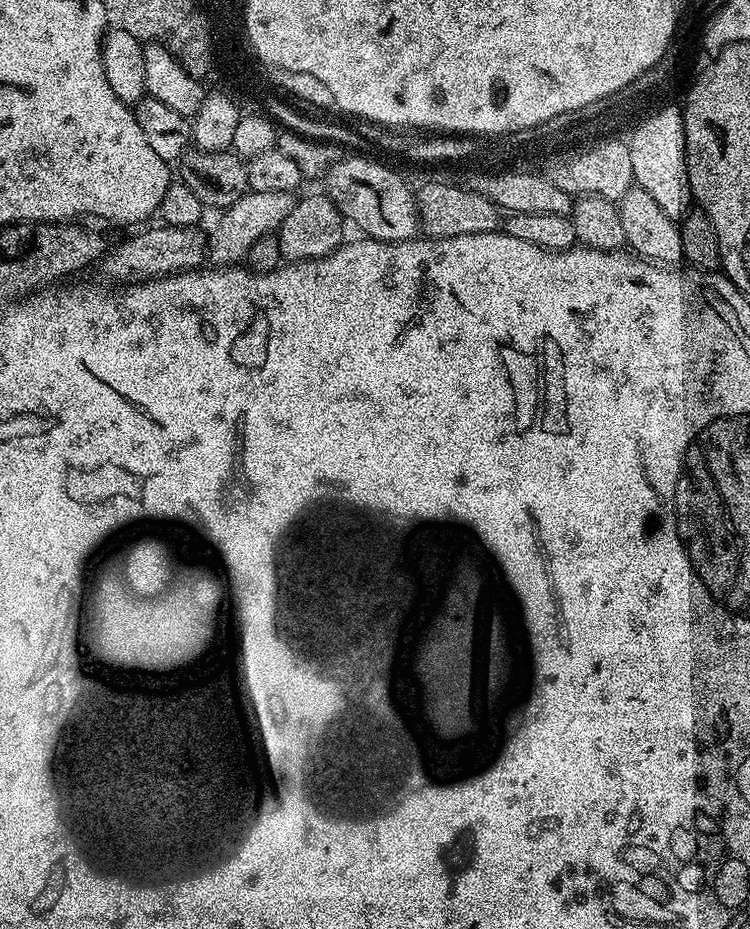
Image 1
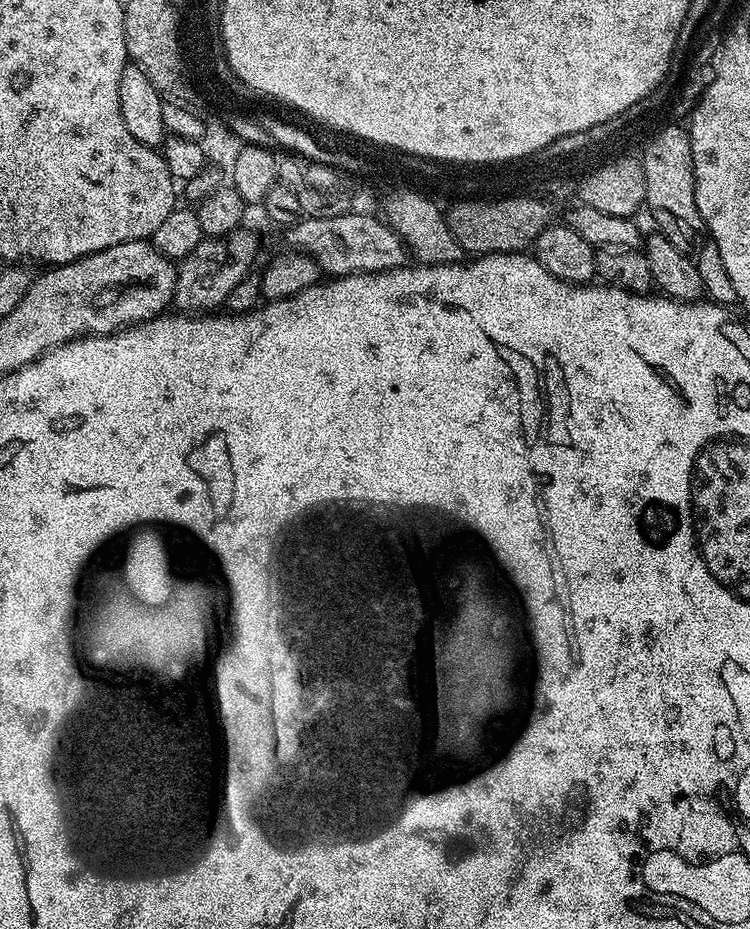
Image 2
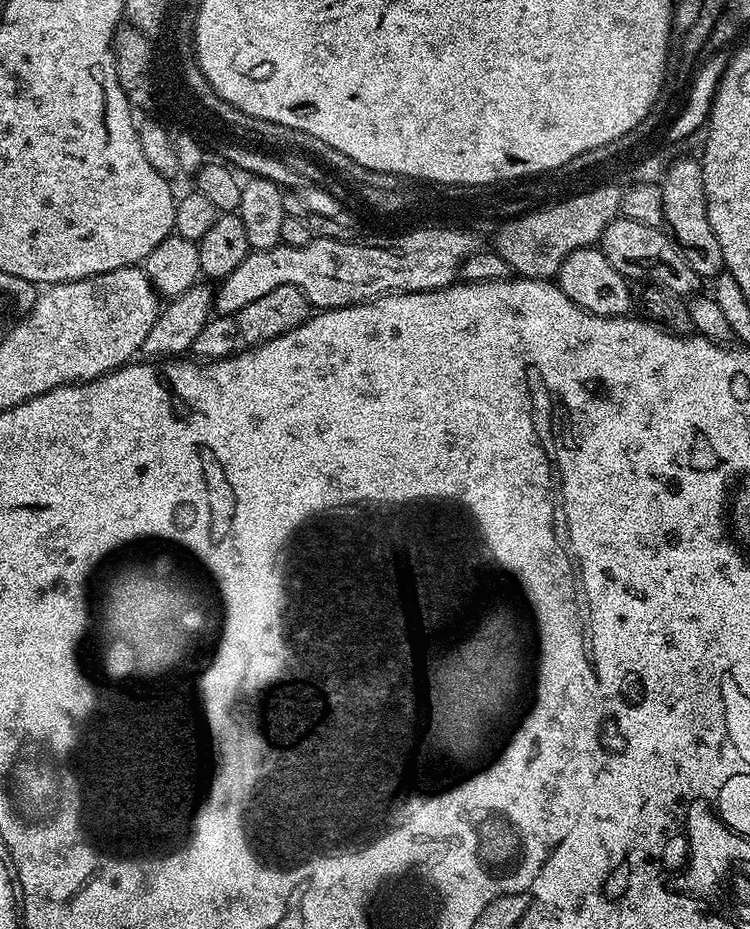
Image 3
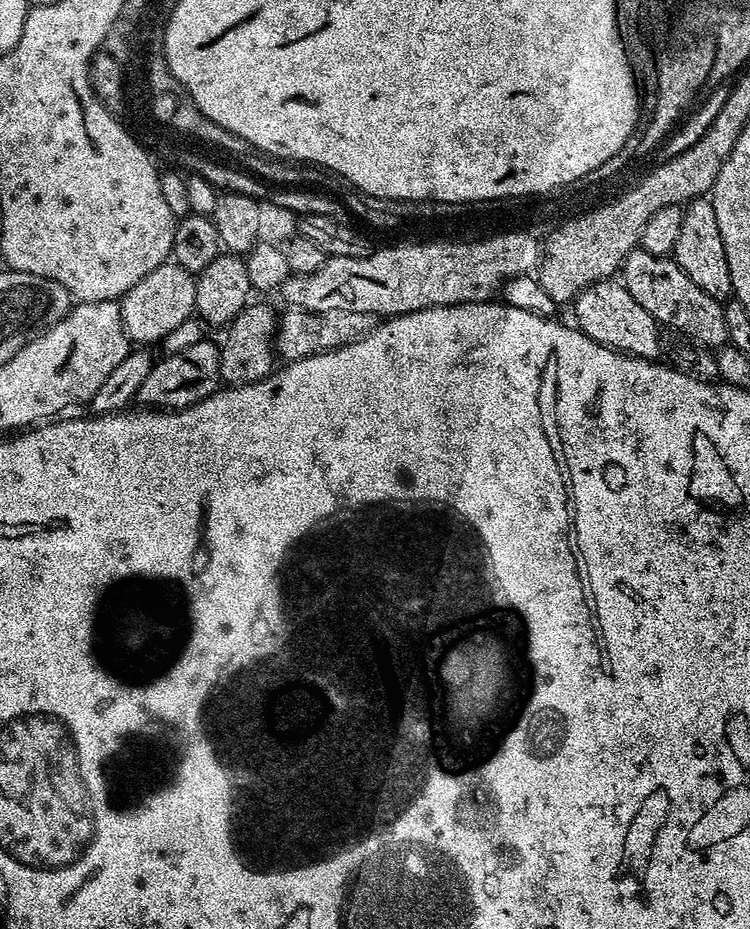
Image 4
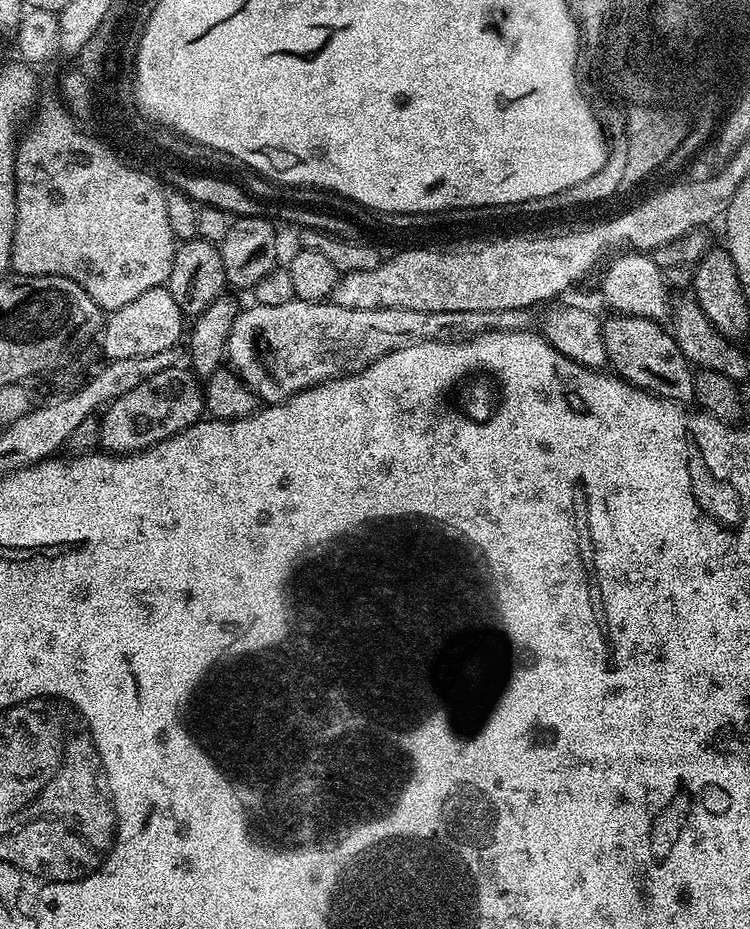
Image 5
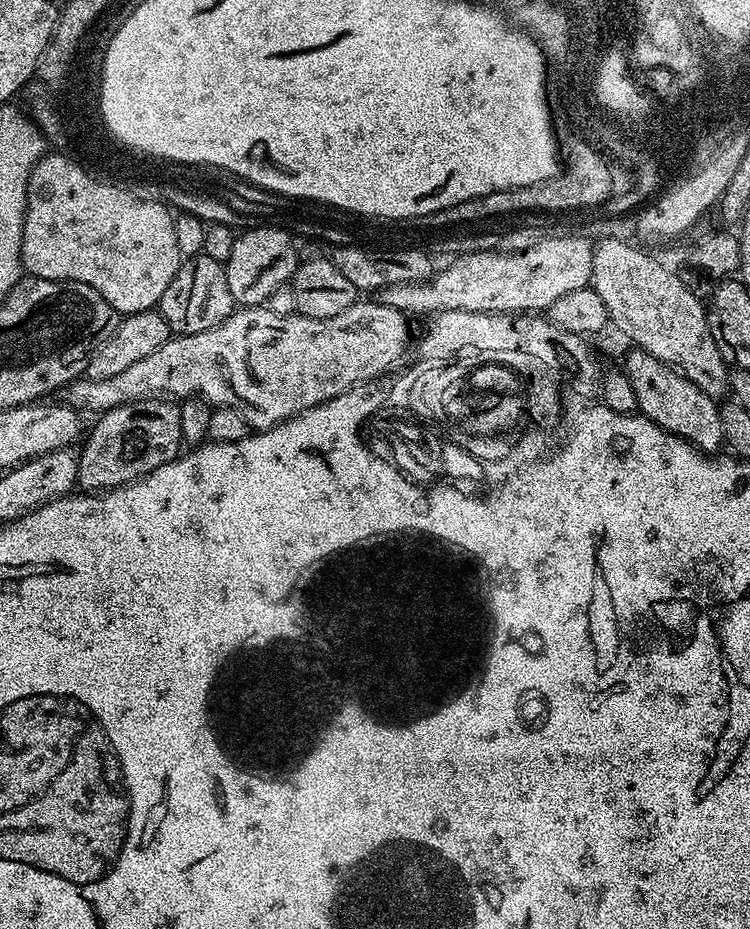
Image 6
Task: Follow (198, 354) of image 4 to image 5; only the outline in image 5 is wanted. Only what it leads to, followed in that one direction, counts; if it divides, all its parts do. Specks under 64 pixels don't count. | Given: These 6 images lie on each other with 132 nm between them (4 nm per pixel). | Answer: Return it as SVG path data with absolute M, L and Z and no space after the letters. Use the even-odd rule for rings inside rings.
M177 366L146 378L142 386L134 386L130 394L113 400L99 417L99 447L109 454L139 454L158 442L197 424L205 415L204 389L201 381L187 367Z

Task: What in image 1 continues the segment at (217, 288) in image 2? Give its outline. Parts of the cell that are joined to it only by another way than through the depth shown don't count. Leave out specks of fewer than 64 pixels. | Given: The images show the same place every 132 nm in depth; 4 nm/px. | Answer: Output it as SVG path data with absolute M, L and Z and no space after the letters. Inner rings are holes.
M286 191L246 192L219 215L221 217L212 232L209 231L206 238L206 254L209 261L216 266L232 266L243 261L254 242L280 228L297 201L293 193Z

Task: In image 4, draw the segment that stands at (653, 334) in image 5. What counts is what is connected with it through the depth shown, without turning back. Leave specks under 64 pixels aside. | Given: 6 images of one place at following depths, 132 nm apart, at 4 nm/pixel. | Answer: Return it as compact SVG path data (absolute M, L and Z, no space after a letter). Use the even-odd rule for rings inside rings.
M619 279L596 281L582 289L574 299L575 306L575 327L594 342L605 344L617 352L626 352L630 356L643 356L646 360L659 357L661 325L639 302L634 302L634 294L630 294L630 290L626 290Z

